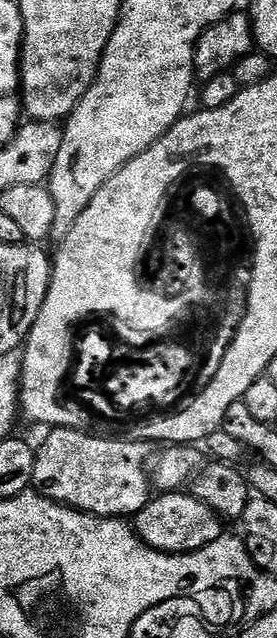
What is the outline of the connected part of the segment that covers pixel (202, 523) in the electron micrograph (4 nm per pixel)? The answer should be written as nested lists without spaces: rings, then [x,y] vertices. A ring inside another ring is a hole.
[[[181,490],[179,492],[166,492],[156,494],[148,501],[148,505],[134,517],[134,527],[137,536],[144,544],[149,544],[159,552],[197,552],[199,548],[205,548],[210,542],[214,542],[222,534],[222,518],[206,502],[192,496],[191,491]]]

